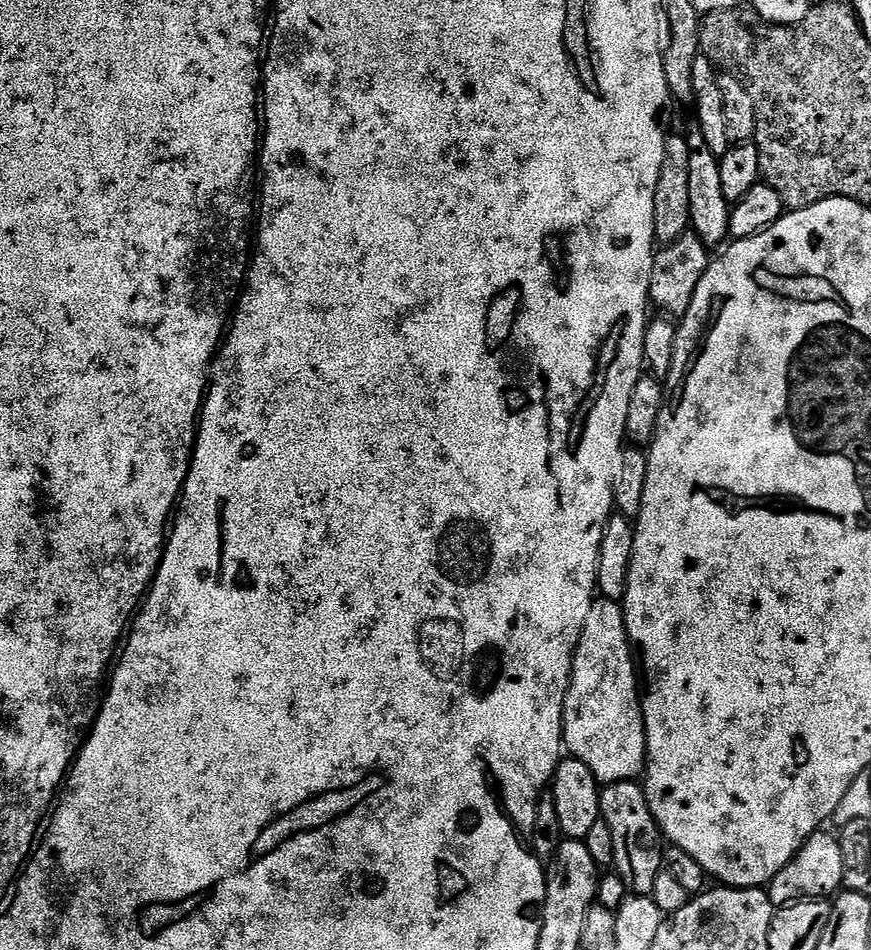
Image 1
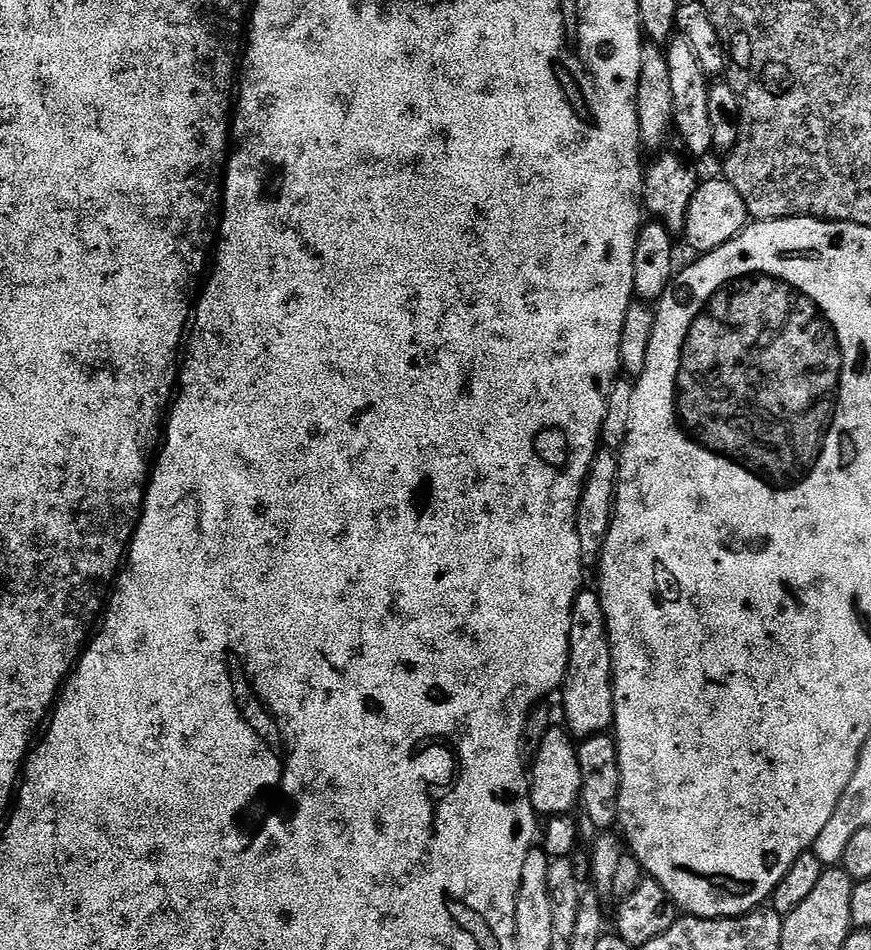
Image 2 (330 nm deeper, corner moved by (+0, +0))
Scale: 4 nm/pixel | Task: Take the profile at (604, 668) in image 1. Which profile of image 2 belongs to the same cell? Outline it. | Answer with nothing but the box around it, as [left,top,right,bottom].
[562,598,614,738]

